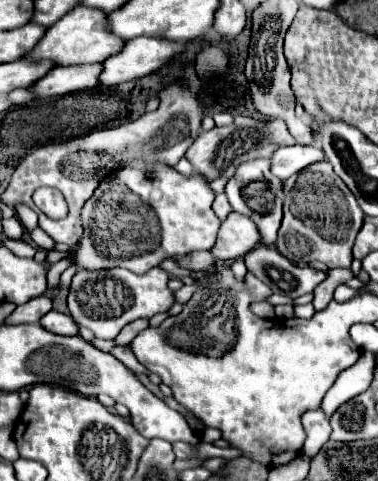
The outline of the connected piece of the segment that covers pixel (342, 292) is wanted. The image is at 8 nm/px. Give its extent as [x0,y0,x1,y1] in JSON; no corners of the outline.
[334,284,360,302]

